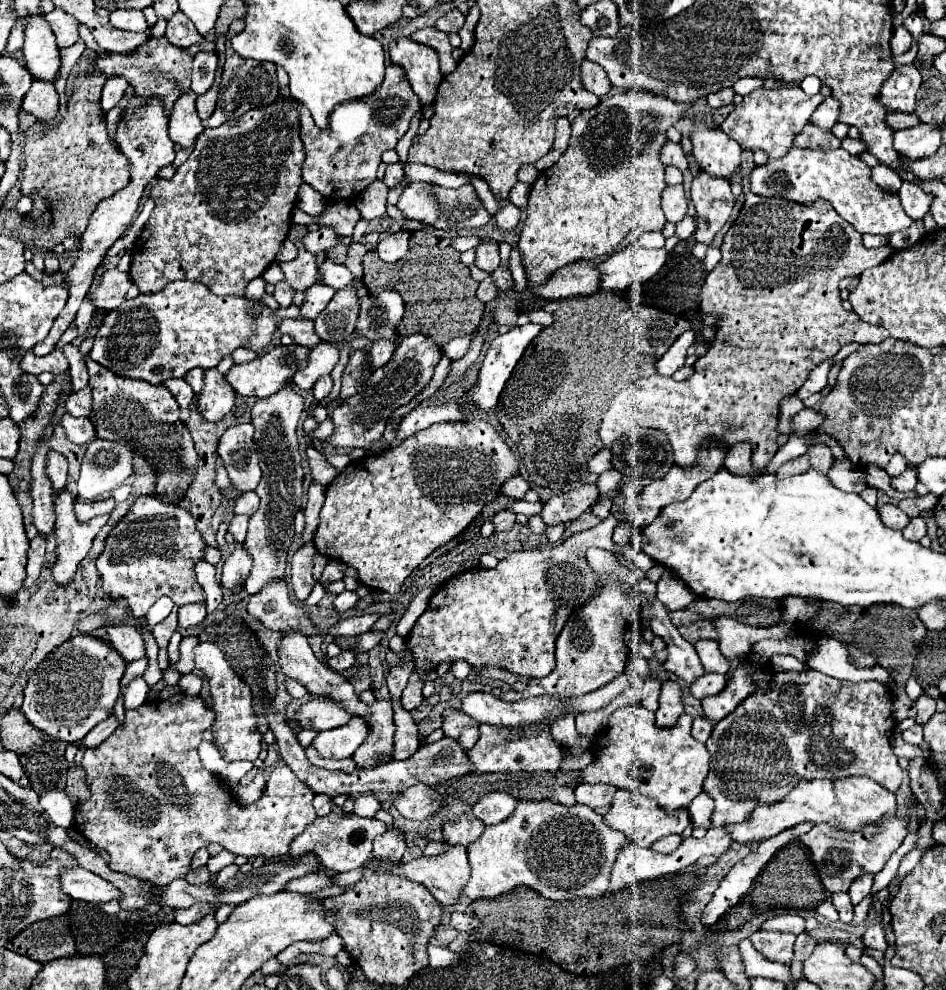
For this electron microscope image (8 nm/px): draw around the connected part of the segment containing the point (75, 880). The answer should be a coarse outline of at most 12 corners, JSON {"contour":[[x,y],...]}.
{"contour":[[82,867],[64,869],[60,887],[88,903],[120,899],[102,877]]}

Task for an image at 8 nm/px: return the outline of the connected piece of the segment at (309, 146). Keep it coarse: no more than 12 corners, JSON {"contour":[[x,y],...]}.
{"contour":[[404,69],[368,105],[354,141],[318,129],[302,101],[302,179],[324,197],[354,199],[420,109]]}

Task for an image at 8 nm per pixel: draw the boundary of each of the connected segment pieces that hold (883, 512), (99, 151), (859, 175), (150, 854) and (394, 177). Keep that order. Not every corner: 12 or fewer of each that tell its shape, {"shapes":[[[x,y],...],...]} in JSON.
{"shapes":[[[898,505],[878,507],[884,525],[904,529],[910,517]],[[76,77],[66,115],[24,131],[22,217],[38,251],[80,237],[130,181],[100,107]],[[842,147],[790,149],[750,191],[830,201],[858,233],[908,229],[896,193]],[[178,693],[86,749],[74,823],[114,871],[184,879],[210,843],[286,855],[316,819],[286,765],[240,805]],[[404,165],[386,167],[384,183],[392,189],[404,179]]]}

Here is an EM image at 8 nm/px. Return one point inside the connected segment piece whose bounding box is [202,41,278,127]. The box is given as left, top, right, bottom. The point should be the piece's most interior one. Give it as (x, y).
(246, 84)

